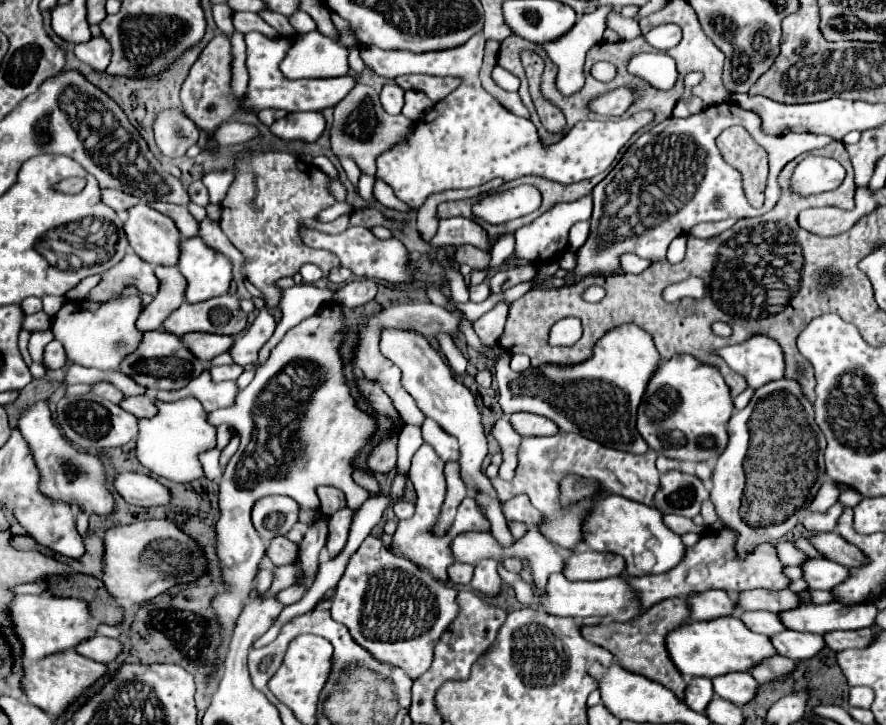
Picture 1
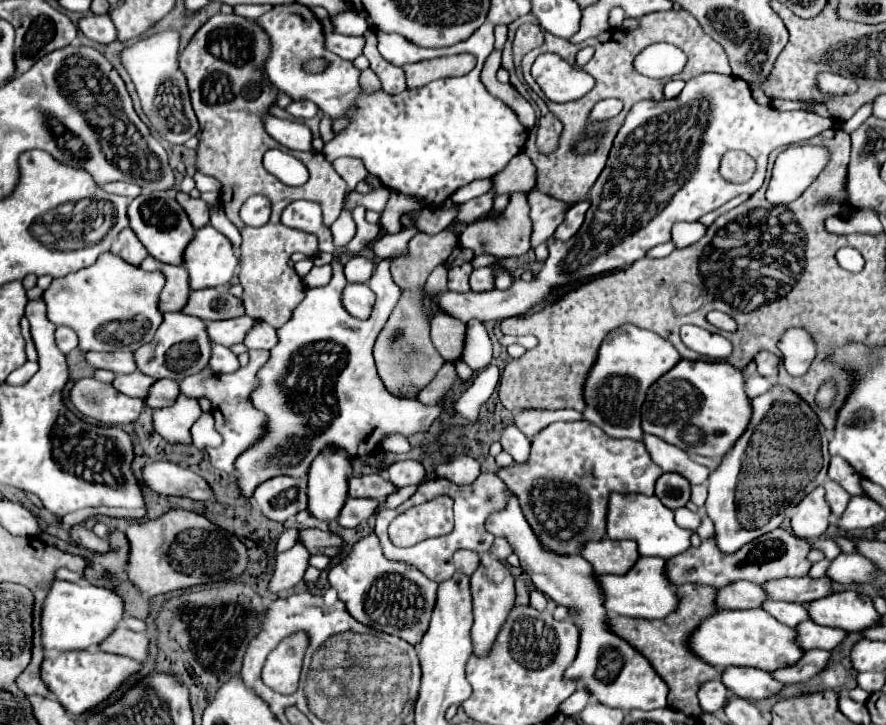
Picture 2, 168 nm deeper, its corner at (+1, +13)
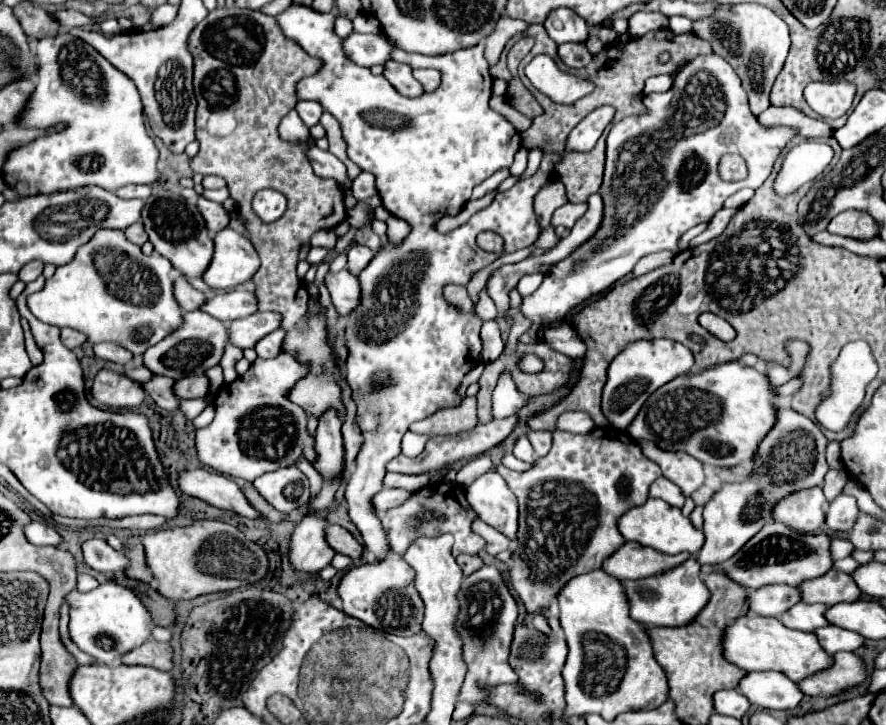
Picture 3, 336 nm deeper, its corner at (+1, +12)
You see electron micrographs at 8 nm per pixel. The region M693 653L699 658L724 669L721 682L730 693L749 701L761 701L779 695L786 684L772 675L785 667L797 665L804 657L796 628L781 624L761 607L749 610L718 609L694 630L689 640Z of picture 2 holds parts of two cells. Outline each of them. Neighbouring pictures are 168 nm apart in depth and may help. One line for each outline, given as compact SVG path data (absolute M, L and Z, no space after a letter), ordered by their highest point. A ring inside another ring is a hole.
M761 607L749 610L718 609L694 630L689 640L693 653L717 668L752 667L772 673L797 665L804 657L796 628L781 624Z
M728 666L720 679L730 693L749 701L776 697L786 687L772 673L752 667Z

